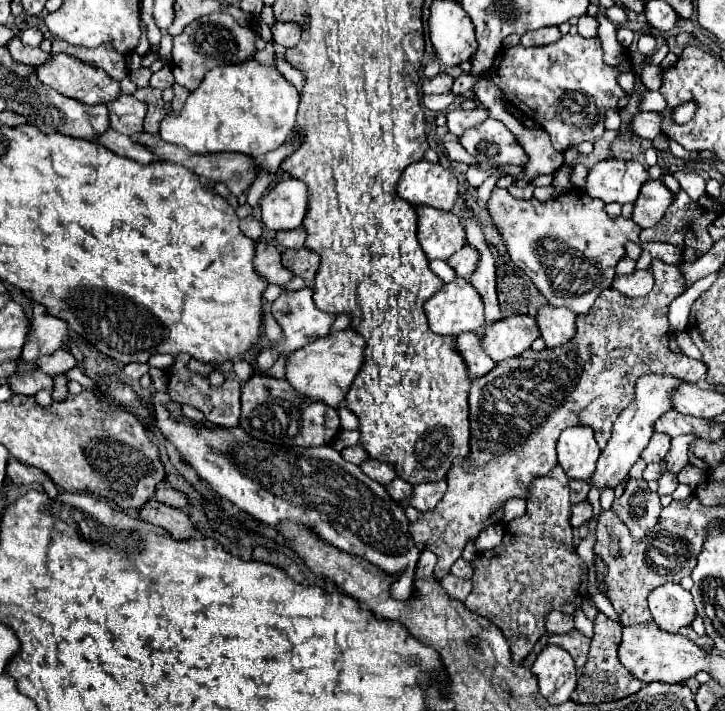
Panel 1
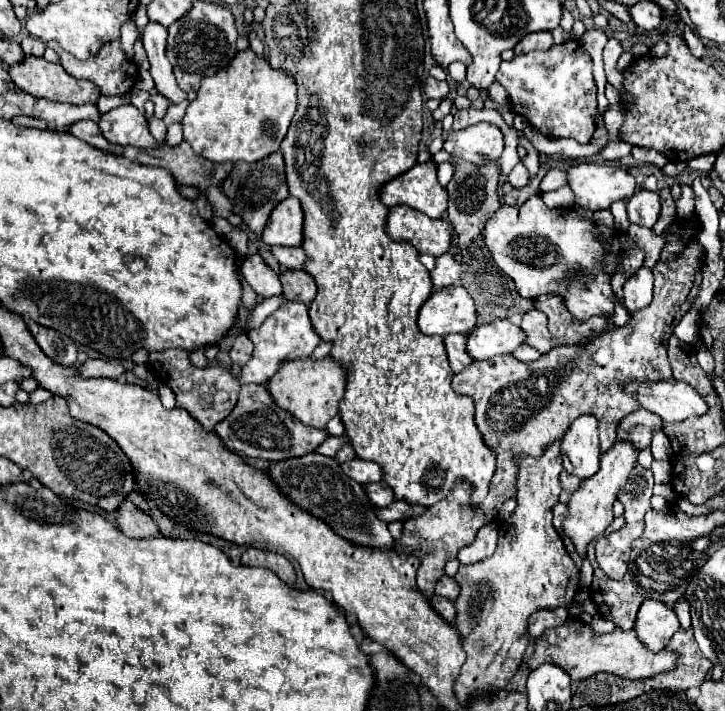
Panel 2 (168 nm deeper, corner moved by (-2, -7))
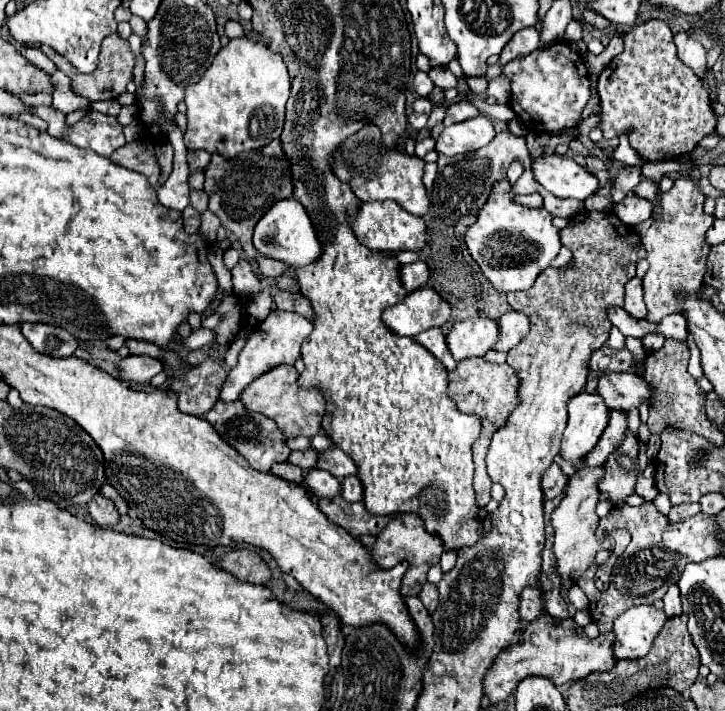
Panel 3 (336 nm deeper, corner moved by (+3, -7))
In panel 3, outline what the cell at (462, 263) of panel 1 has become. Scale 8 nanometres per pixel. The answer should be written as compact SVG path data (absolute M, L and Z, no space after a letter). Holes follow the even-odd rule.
M415 261L415 263L409 263L409 265L401 265L399 275L401 275L401 285L407 291L415 291L415 289L419 289L427 283L429 267L423 261Z

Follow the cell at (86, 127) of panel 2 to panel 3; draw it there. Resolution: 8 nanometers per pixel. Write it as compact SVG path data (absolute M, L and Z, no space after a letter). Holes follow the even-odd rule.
M33 105L31 113L49 123L49 129L47 129L49 135L53 135L53 137L63 137L65 135L65 131L67 131L65 113L57 111L55 107L47 107L47 105Z

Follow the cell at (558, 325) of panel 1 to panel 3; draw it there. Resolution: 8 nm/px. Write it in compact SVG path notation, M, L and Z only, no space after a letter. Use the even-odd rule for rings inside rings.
M509 311L509 313L501 315L497 319L497 325L499 325L499 339L493 345L495 351L513 349L517 343L521 343L521 339L529 331L529 319L525 319L525 315L517 313L517 311Z

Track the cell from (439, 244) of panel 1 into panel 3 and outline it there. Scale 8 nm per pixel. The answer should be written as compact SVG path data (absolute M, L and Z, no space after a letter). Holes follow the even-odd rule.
M365 201L357 213L349 219L349 225L357 239L373 251L419 251L425 247L425 221L421 217L405 213L393 201Z

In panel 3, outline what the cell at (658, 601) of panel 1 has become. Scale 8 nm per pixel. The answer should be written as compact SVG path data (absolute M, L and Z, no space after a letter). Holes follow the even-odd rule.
M637 605L613 621L613 657L615 659L639 659L649 653L661 623L665 623L665 611L653 605Z

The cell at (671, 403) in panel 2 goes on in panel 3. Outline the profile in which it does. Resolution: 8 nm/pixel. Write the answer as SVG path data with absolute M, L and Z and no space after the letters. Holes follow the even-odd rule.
M603 373L597 379L597 393L605 399L609 409L629 411L639 407L641 401L651 403L651 389L645 379L639 379L635 373Z

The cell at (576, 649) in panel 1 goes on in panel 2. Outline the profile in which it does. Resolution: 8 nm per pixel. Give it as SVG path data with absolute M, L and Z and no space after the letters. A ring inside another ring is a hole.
M566 621L564 625L550 629L536 639L536 649L528 665L530 669L536 669L542 663L560 665L572 677L572 681L582 681L598 671L606 671L624 679L650 679L660 673L674 671L674 667L678 665L678 653L666 649L654 653L638 639L634 631L614 629L614 633L608 635L594 635L588 623Z

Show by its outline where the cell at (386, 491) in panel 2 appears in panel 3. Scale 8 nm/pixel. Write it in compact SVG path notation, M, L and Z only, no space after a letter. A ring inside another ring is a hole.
M349 475L341 481L341 497L345 501L363 501L363 487L361 487L361 481L355 477L355 475Z

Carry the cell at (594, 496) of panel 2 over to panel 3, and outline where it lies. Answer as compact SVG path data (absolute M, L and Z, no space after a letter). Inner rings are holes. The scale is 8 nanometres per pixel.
M601 467L579 469L571 477L571 483L567 485L565 499L559 503L559 507L551 515L551 523L555 529L553 553L557 559L557 573L561 577L561 593L569 591L577 583L577 579L595 563L597 551L605 549L605 545L601 545L595 539L595 529L599 525L599 517L595 513L595 505L599 501L597 499L597 493L599 493L597 479L601 479Z

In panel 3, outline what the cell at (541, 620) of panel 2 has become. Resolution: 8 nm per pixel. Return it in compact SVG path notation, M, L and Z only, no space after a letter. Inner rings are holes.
M529 585L523 589L519 613L521 613L523 621L533 621L543 615L543 599L541 599L541 593L535 585Z

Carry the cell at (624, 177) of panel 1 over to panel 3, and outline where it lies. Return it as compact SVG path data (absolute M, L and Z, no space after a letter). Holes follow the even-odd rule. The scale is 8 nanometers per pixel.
M553 153L553 155L539 155L539 157L533 159L531 169L533 169L535 181L541 183L549 193L553 193L553 195L557 195L557 197L561 197L561 199L573 197L573 199L577 199L577 201L583 201L583 199L587 199L589 195L593 195L593 193L597 191L597 187L599 187L599 181L597 181L591 173L587 173L585 167L577 165L577 163L575 163L571 157L567 157L567 155L557 155L557 153Z

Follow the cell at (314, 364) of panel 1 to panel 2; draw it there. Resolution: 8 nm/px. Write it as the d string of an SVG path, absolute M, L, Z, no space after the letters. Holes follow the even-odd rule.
M330 355L324 359L292 359L282 363L278 373L268 381L270 393L274 395L280 407L286 407L298 421L308 423L310 427L324 427L334 415L338 415L338 403L346 391L346 371L342 363Z

